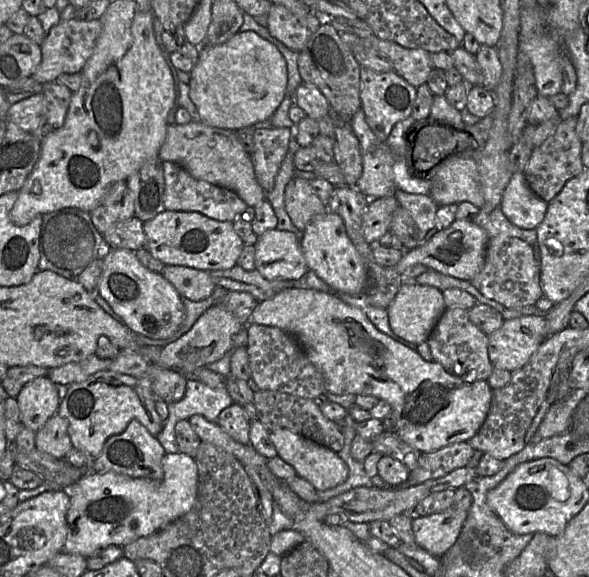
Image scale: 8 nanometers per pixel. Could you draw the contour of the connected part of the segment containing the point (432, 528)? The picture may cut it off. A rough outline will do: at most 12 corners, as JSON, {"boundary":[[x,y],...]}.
{"boundary":[[455,490],[451,507],[413,519],[416,544],[443,557],[457,541],[471,493]]}

